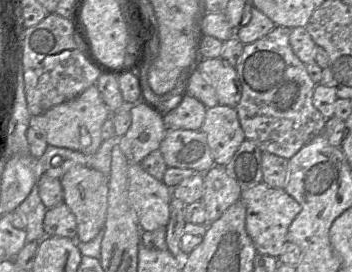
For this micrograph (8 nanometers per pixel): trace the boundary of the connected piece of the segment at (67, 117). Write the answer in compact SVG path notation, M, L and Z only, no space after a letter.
M93 84L75 98L55 105L42 114L31 116L30 126L44 131L48 145L91 155L96 153L103 141L101 127L110 115L96 84Z

